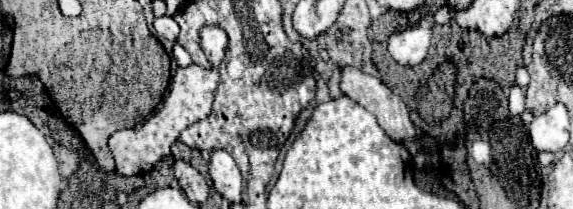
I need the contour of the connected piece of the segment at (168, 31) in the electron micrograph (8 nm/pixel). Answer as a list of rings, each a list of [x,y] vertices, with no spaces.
[[[161,16],[161,18],[155,18],[155,30],[157,30],[157,36],[161,38],[167,38],[171,42],[177,40],[177,34],[179,34],[179,26],[177,22],[171,18],[171,16]]]

